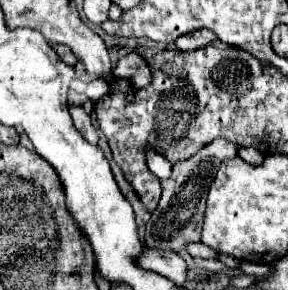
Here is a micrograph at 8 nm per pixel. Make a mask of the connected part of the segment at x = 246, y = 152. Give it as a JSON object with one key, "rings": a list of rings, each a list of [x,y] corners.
{"rings":[[[240,148],[240,158],[252,166],[258,166],[264,160],[264,156],[256,148]]]}

